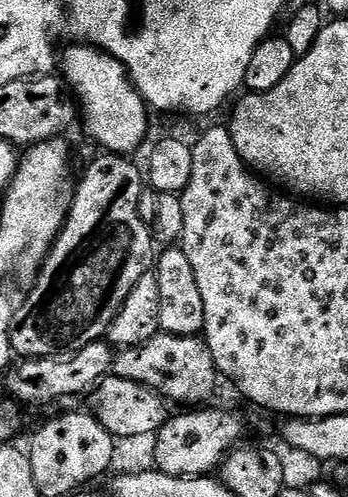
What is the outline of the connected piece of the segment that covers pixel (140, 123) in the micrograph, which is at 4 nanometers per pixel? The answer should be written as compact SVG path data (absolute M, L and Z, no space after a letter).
M74 46L64 55L62 52L61 75L69 84L74 98L81 104L84 129L103 146L100 148L104 152L130 156L131 151L142 145L143 138L147 135L149 108L143 101L142 93L132 83L131 76L127 74L127 69L121 61L97 47Z

